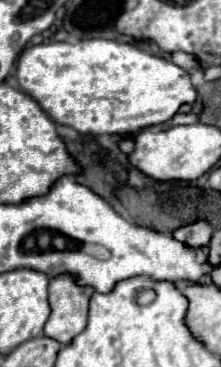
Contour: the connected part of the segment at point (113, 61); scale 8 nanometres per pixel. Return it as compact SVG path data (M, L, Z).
M88 38L78 40L74 44L68 42L52 42L30 46L18 58L16 78L50 118L58 124L72 126L80 134L136 134L144 128L164 124L178 114L180 106L194 104L198 100L198 90L194 88L188 72L168 58L154 56L136 44L116 42L104 38Z

